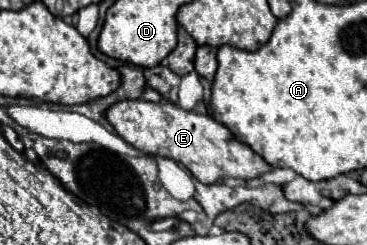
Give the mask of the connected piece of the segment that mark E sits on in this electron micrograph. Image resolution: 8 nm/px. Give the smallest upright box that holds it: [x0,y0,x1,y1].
[105,100,271,184]

